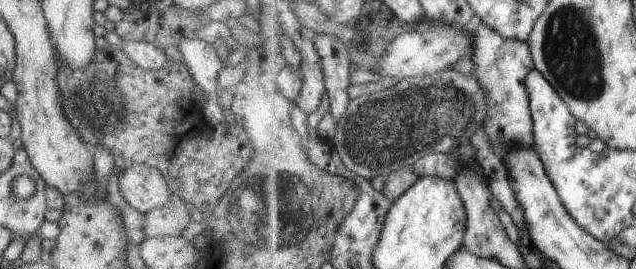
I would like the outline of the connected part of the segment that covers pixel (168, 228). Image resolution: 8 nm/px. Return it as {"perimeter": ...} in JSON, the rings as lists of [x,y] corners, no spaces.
{"perimeter":[[[174,197],[169,203],[146,212],[144,224],[142,224],[142,234],[146,237],[178,236],[191,222],[190,220],[185,202]]]}

